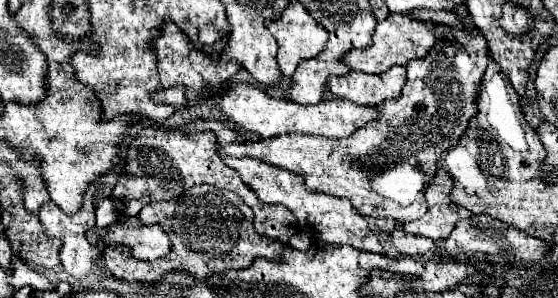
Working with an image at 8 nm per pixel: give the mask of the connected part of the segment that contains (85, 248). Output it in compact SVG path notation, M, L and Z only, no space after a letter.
M95 181L95 183L87 189L87 193L85 193L85 203L83 203L81 211L77 211L75 215L66 215L59 207L51 203L51 201L45 203L45 205L41 207L41 211L39 211L39 217L41 217L41 223L43 223L43 227L45 227L45 233L47 233L49 237L57 237L57 239L63 241L63 247L61 247L61 265L63 265L65 273L67 273L69 277L73 277L73 279L85 277L85 275L91 271L93 261L101 255L101 249L99 249L99 247L93 247L93 245L85 239L87 229L89 229L89 227L95 227L93 195L97 193L97 189L99 189L99 183Z

